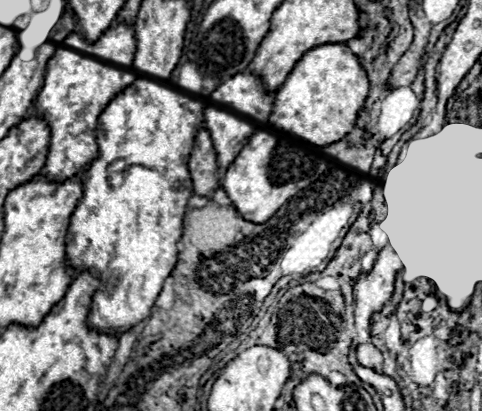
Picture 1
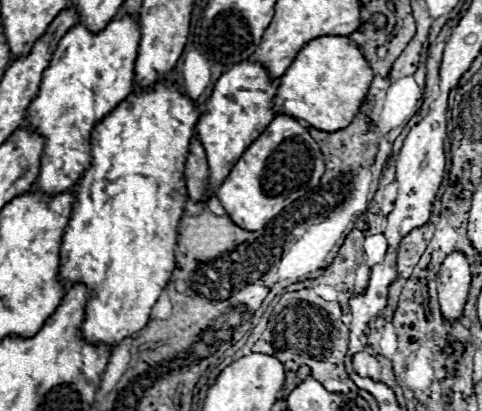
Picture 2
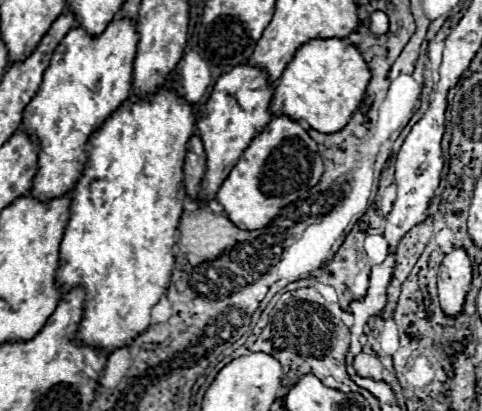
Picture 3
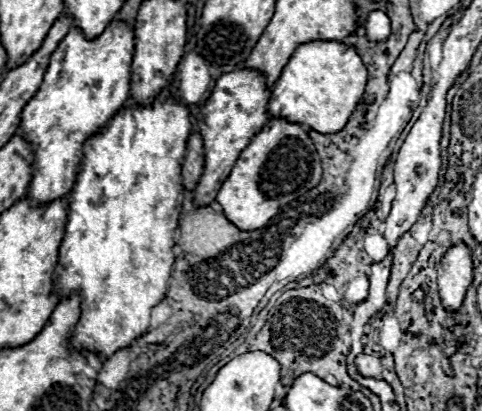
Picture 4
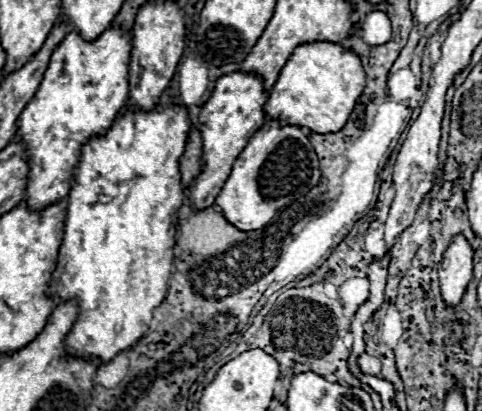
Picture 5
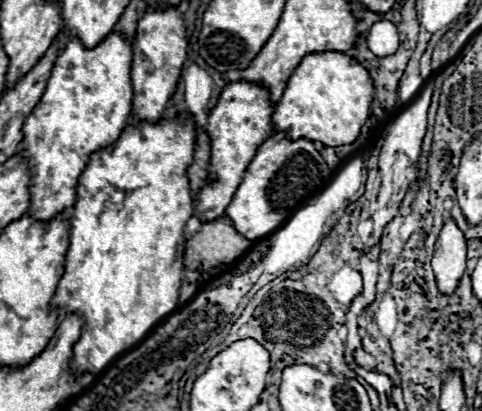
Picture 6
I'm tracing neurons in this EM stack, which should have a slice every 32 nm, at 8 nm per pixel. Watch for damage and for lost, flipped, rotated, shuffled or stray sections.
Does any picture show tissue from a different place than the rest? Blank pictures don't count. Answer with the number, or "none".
none

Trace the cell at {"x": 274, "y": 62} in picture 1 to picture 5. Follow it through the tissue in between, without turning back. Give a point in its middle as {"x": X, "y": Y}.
{"x": 309, "y": 10}

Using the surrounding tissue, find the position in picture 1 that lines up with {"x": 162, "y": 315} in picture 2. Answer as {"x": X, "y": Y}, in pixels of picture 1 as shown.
{"x": 165, "y": 308}

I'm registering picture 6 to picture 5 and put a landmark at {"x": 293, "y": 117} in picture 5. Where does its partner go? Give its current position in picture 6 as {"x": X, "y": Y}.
{"x": 304, "y": 128}

